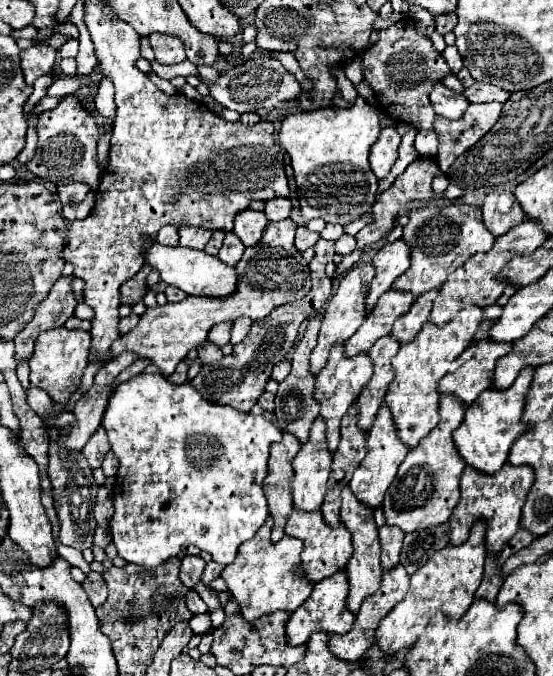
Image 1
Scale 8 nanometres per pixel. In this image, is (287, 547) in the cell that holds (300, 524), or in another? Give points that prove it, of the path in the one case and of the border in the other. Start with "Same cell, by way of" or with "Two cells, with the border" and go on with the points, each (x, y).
Two cells, with the border (285, 535), (297, 538), (303, 543), (300, 565), (297, 565), (293, 571), (296, 576), (306, 579), (313, 585)

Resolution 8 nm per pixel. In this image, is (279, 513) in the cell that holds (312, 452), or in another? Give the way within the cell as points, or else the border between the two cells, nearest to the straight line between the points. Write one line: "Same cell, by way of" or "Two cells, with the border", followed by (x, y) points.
Two cells, with the border (294, 510), (293, 494), (291, 487), (292, 476), (294, 475), (293, 461), (294, 458), (298, 455), (298, 452), (301, 450), (301, 445)

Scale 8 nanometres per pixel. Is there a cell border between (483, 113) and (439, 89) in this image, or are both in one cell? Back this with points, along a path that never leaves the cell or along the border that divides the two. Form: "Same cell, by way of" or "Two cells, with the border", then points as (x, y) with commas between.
Two cells, with the border (437, 115), (444, 116), (444, 118), (448, 118), (448, 120), (458, 120), (467, 112), (467, 109), (470, 107), (471, 103)

